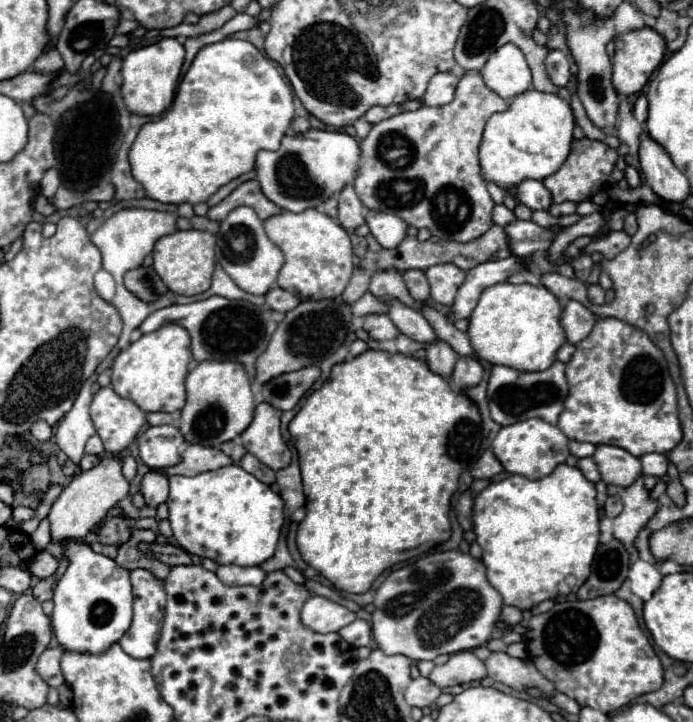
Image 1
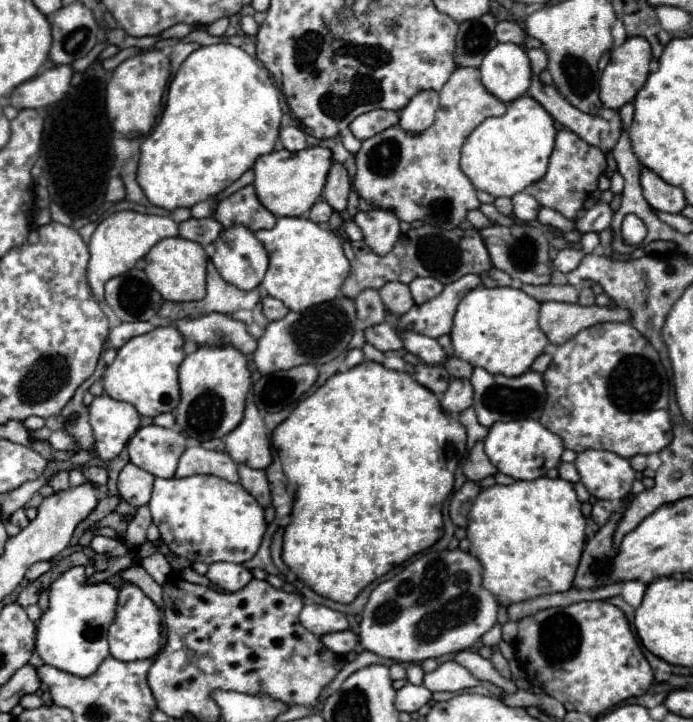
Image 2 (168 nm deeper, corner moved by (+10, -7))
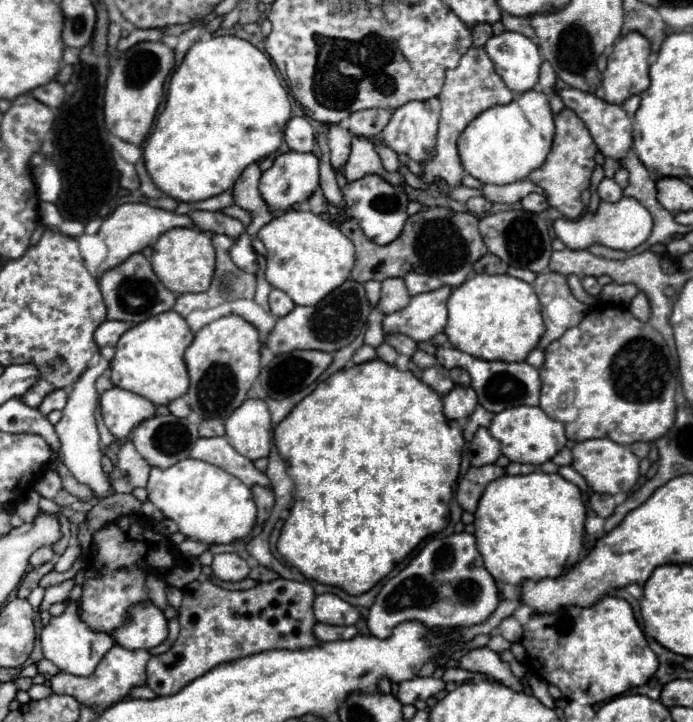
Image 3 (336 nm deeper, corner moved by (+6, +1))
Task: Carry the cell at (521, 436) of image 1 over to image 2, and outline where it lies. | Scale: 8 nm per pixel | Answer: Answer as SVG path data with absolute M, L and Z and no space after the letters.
M514 420L496 422L484 440L484 450L490 462L498 468L498 472L512 476L514 480L536 480L544 476L550 468L560 464L564 444L556 434L548 432L538 420Z

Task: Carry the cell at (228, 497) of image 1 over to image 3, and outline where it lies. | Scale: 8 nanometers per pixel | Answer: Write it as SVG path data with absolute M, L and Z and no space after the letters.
M184 458L166 470L152 468L146 490L148 500L160 508L166 518L174 520L180 532L190 540L230 544L248 536L254 528L256 504L252 500L250 488L214 464L196 458Z

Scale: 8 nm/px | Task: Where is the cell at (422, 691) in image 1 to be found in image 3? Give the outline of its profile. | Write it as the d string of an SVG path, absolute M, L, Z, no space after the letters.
M416 676L412 680L406 680L400 684L398 700L402 704L414 704L416 700L428 700L430 696L444 690L444 682L440 678L422 678Z

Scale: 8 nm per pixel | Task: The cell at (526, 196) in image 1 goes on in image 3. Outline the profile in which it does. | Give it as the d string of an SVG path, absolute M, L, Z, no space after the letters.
M528 194L528 196L524 196L522 200L522 208L524 210L528 210L528 212L544 212L546 208L548 208L548 202L546 202L546 198L542 196L542 194Z

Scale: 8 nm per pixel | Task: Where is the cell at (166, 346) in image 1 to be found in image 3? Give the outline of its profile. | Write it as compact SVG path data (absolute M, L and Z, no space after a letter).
M174 310L162 312L160 316L150 316L148 320L132 326L120 336L116 344L116 356L110 362L112 384L140 394L152 400L156 406L170 404L172 400L184 396L190 384L184 364L184 348L188 348L192 336L194 334L186 320Z

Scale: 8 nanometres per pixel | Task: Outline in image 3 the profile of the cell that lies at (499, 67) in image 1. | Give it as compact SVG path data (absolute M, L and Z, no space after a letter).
M502 32L492 36L484 44L484 50L512 92L522 94L536 86L542 56L530 38L518 32Z

